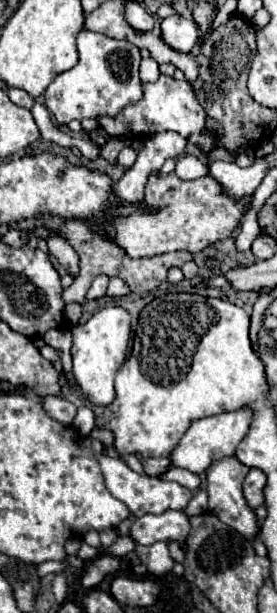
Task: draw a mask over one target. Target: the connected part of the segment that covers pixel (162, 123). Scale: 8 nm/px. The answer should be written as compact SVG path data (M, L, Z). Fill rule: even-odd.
M160 76L152 84L142 84L142 100L126 106L116 116L100 116L96 118L98 126L112 138L144 138L148 134L158 132L178 132L182 134L190 144L198 146L204 152L212 152L218 146L220 136L208 132L206 128L206 112L200 106L190 82L186 80L174 80L172 76Z

